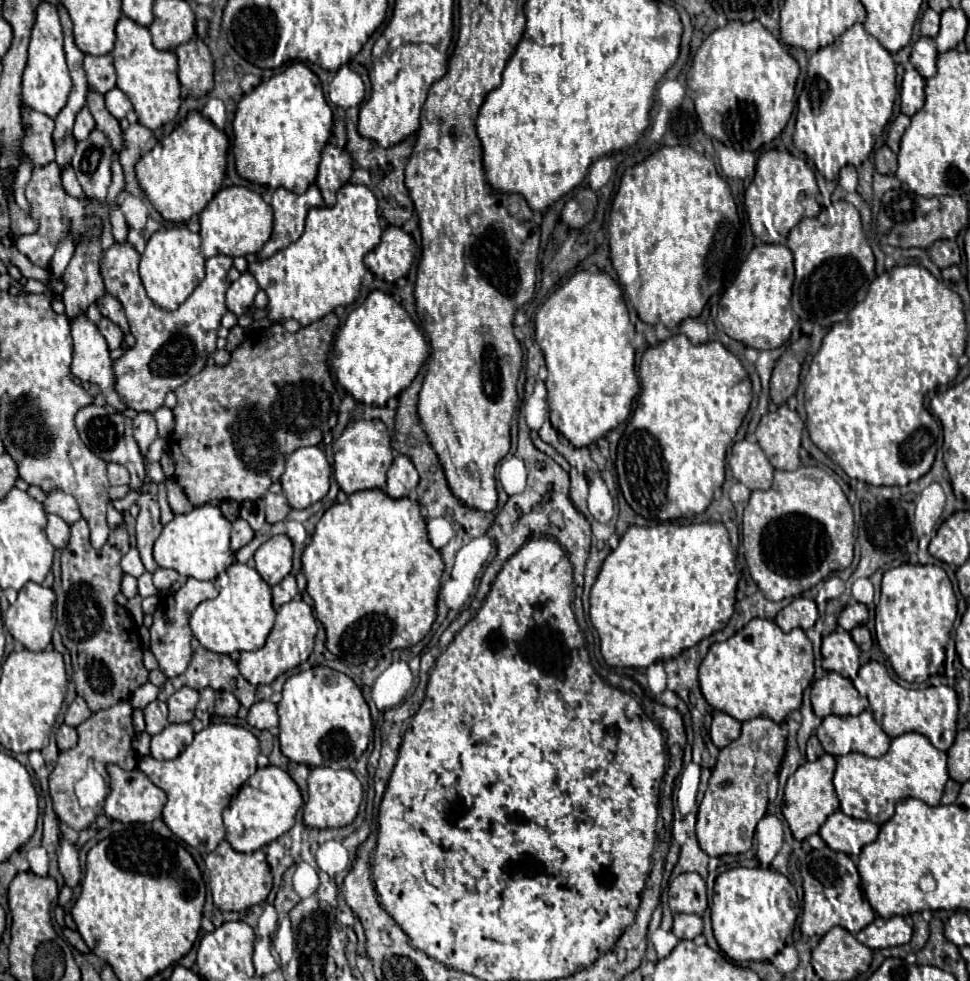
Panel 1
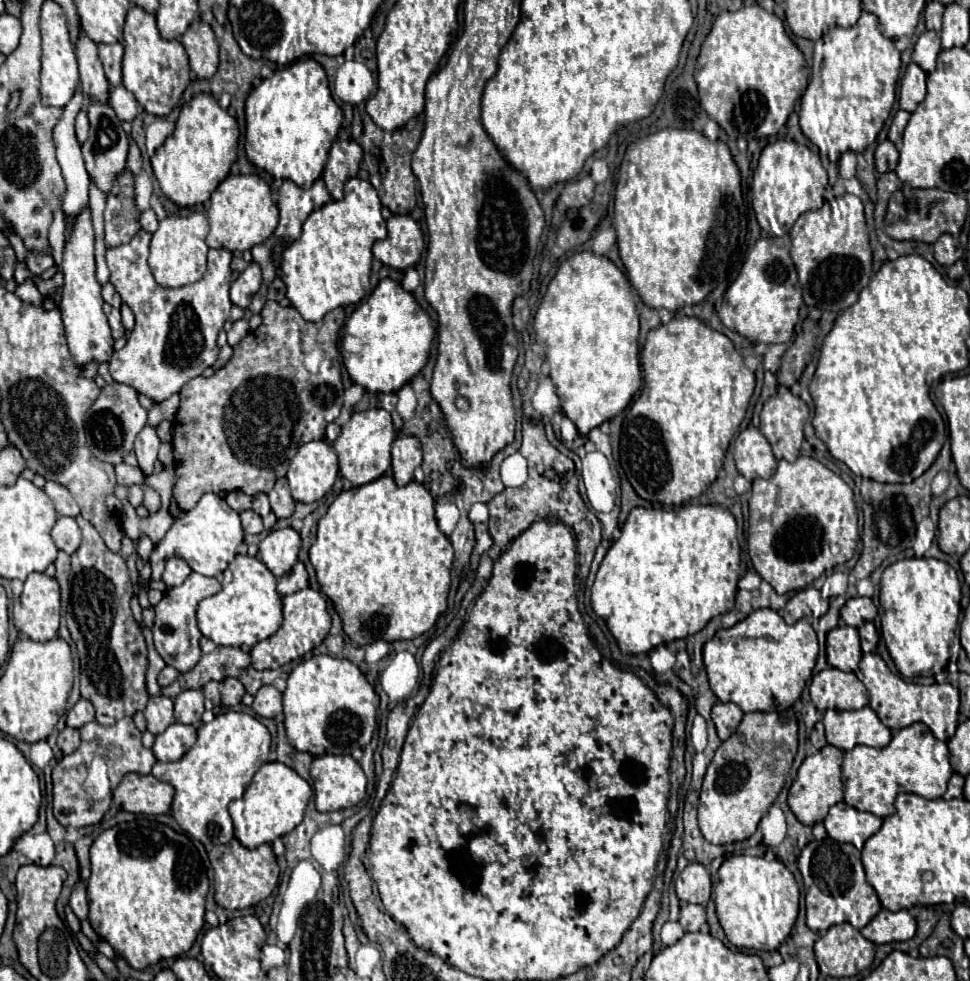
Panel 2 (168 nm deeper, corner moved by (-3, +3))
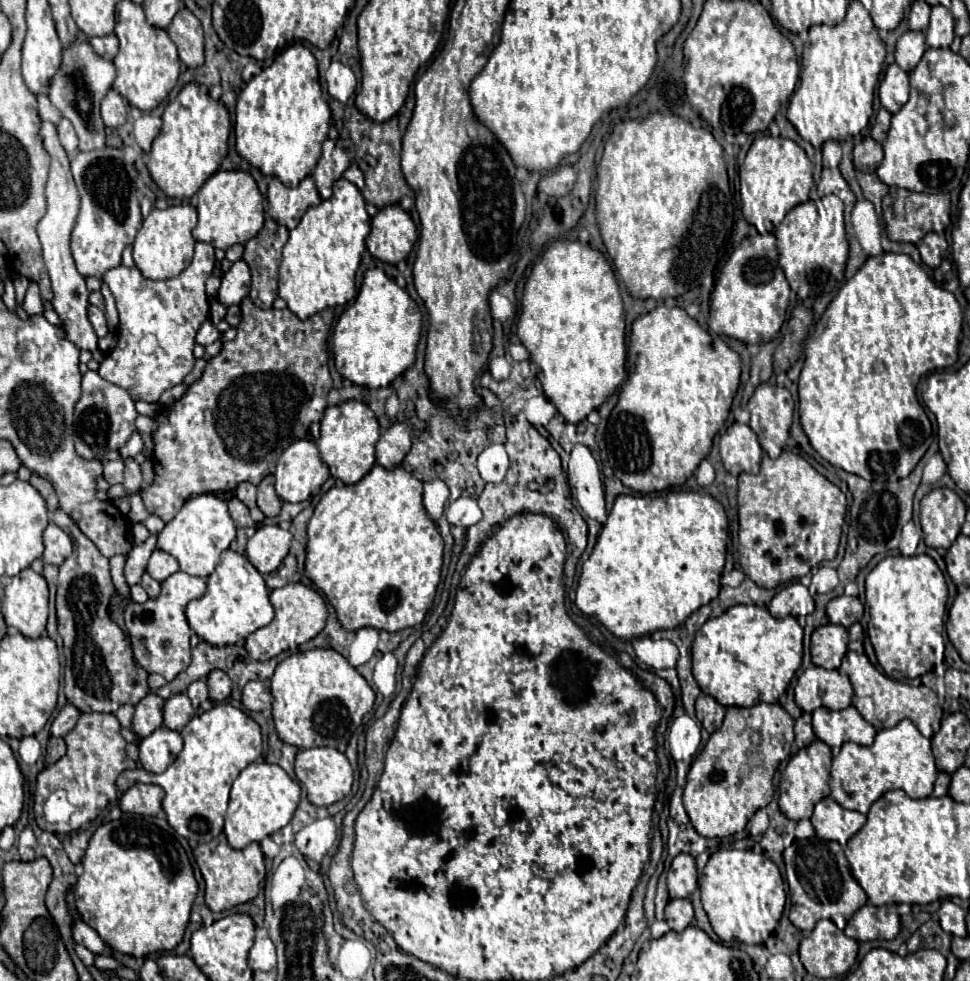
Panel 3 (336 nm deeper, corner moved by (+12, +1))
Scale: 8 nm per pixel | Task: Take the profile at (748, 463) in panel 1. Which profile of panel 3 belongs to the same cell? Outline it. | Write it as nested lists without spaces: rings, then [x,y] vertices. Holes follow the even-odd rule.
[[[733,423],[720,437],[719,453],[727,473],[731,475],[759,473],[763,451],[749,425]]]

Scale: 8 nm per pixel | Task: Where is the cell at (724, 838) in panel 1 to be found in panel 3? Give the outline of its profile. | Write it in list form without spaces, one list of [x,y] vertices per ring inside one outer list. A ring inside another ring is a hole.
[[[757,703],[755,707],[729,707],[723,725],[709,737],[705,749],[693,761],[683,790],[683,807],[703,837],[727,837],[745,829],[749,817],[773,797],[773,773],[787,757],[785,741],[793,741],[793,719],[779,703]]]

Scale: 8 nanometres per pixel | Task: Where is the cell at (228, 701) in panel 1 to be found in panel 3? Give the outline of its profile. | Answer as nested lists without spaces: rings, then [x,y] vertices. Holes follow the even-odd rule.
[[[211,671],[207,677],[207,687],[209,687],[209,697],[217,703],[229,699],[231,695],[231,679],[225,675],[225,671]]]

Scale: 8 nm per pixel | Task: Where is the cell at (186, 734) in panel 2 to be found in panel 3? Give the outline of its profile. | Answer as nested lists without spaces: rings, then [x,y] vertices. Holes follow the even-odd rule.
[[[159,727],[149,737],[141,739],[139,763],[151,773],[161,773],[173,763],[182,748],[183,739],[177,731]]]

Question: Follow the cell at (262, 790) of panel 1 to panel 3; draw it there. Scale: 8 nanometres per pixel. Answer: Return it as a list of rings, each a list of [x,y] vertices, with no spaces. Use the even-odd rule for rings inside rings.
[[[261,761],[245,767],[233,781],[229,807],[225,813],[223,832],[227,835],[229,845],[233,849],[245,849],[249,843],[261,841],[283,829],[299,805],[299,795],[301,787],[279,765]]]

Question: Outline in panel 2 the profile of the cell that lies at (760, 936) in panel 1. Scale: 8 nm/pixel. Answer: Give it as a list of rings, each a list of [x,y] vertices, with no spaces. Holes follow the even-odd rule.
[[[750,855],[728,857],[718,869],[716,915],[728,941],[740,949],[774,951],[790,935],[798,917],[800,889],[794,875],[780,859],[764,859]]]

